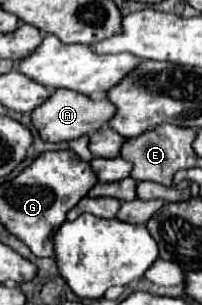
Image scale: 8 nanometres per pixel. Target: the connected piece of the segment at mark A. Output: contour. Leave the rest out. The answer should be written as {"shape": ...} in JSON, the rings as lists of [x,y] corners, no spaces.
{"shape":[[[56,88],[48,96],[48,100],[44,100],[40,106],[32,110],[30,116],[32,116],[32,124],[36,126],[44,142],[68,142],[84,134],[92,134],[102,124],[106,124],[114,116],[114,106],[108,100],[90,100],[88,96],[78,94],[74,90]]]}

